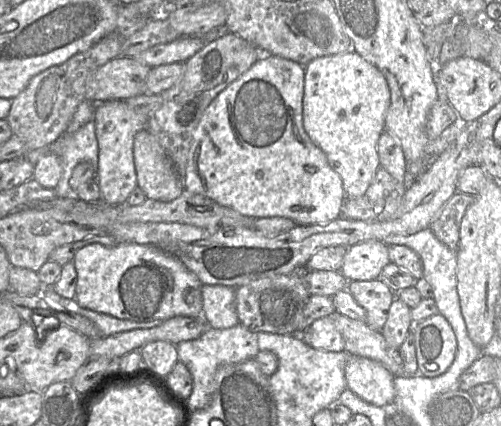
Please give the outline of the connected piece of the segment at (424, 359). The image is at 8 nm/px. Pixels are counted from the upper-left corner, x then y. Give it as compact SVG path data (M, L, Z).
M437 313L412 326L418 373L425 377L443 374L454 361L457 338L447 319Z

